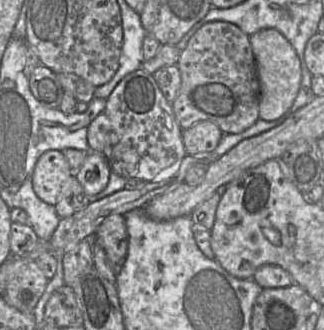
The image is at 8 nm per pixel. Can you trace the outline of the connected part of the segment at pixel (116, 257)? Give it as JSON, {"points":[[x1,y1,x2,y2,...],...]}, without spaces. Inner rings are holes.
{"points":[[123,215,107,217,97,228,94,238,104,249,113,273,117,276,126,260,128,233]]}

